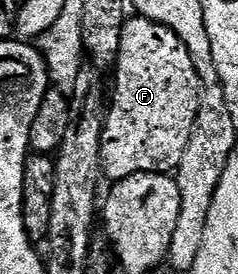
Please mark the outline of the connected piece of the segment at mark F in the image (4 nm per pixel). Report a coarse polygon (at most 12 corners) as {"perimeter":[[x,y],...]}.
{"perimeter":[[128,20],[101,128],[109,181],[173,173],[201,107],[191,53]]}

